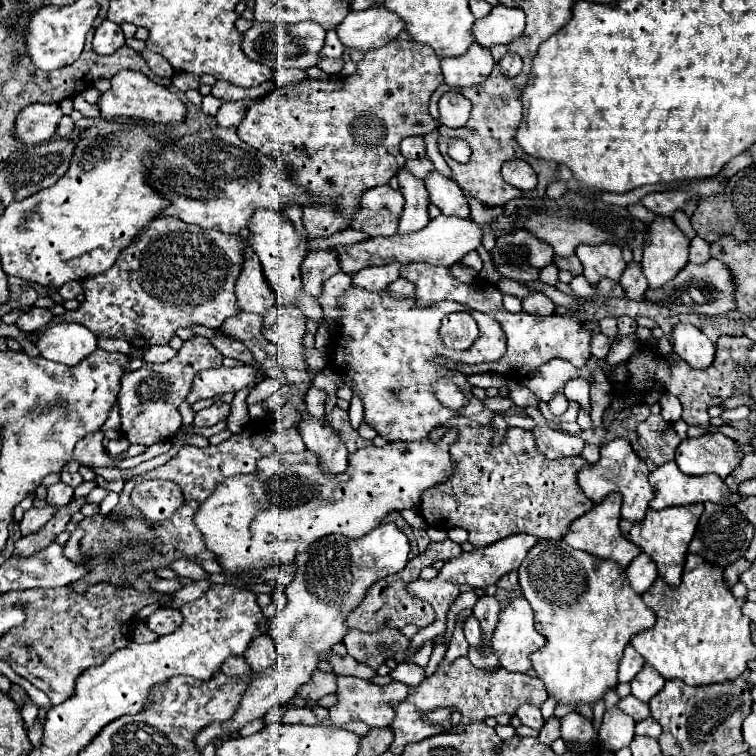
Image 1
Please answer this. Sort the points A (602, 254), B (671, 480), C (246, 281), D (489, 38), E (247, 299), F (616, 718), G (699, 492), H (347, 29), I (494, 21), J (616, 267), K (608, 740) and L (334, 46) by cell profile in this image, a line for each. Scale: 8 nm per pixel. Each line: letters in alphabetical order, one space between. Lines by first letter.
A J
B G
C E
D I
F K
H
L

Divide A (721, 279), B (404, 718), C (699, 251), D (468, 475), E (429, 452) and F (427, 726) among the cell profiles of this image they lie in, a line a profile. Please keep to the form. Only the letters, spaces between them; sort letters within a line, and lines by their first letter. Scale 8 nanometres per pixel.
A
B F
C
D
E

